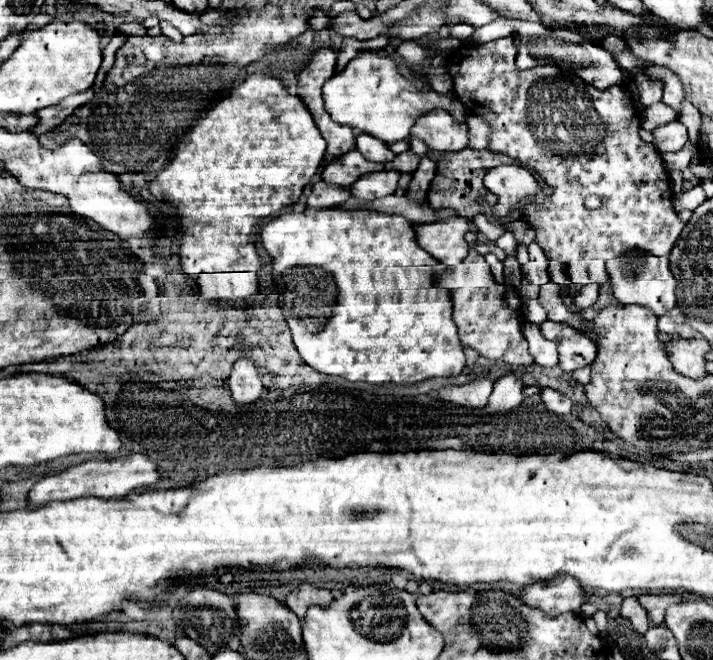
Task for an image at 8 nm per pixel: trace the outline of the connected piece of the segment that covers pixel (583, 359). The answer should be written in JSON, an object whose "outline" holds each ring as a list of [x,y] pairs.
{"outline":[[[546,320],[542,326],[542,336],[546,340],[556,342],[558,346],[558,366],[564,372],[574,372],[580,366],[588,366],[596,358],[596,344],[584,336],[580,330],[568,326],[568,324],[558,324]]]}

